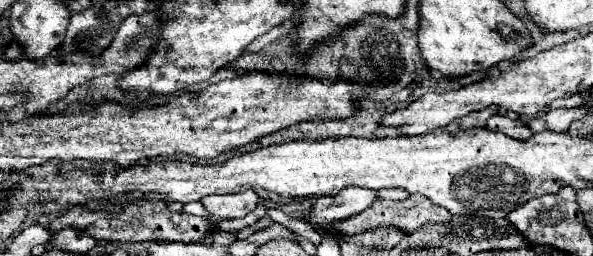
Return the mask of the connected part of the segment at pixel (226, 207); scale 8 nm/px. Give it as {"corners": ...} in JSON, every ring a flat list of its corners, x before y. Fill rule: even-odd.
{"corners":[[245,190,245,192,237,192,237,194,219,194,219,196,207,196,201,200,201,204,205,206,207,214,209,214,209,222,211,222,211,232,217,228,217,224,225,218,243,218,245,214,253,212,259,204,259,198,255,196,255,192]]}

